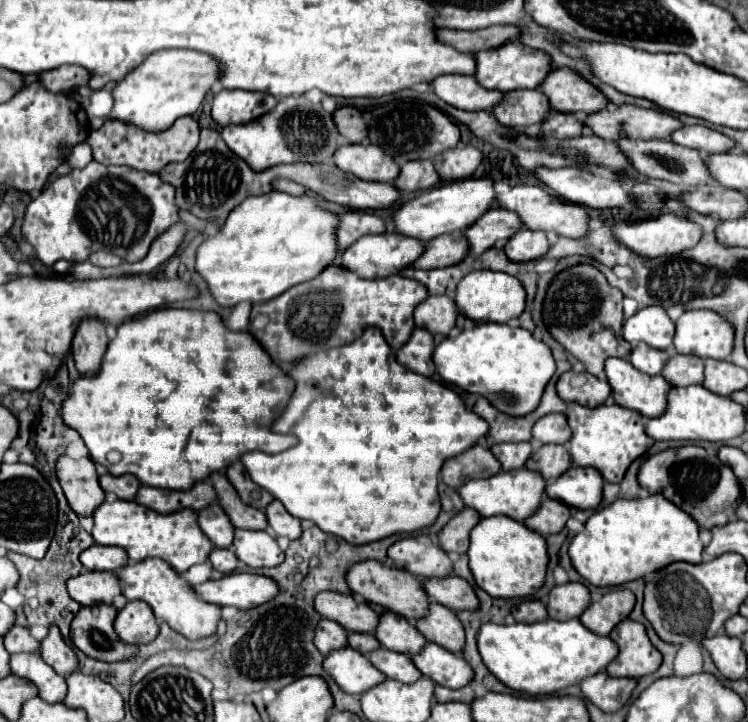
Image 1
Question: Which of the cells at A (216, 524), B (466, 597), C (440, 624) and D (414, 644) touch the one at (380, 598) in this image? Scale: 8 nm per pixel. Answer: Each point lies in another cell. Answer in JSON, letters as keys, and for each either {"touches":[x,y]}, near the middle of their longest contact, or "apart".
{"A":"apart","B":{"touches":[426,592]},"C":{"touches":[426,614]},"D":{"touches":[400,615]}}

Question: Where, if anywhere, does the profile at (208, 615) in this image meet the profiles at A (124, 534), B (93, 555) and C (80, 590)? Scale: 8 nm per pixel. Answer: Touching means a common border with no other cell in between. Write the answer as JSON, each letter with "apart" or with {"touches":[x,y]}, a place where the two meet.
{"A":{"touches":[159,558]},"B":{"touches":[122,566]},"C":{"touches":[119,580]}}

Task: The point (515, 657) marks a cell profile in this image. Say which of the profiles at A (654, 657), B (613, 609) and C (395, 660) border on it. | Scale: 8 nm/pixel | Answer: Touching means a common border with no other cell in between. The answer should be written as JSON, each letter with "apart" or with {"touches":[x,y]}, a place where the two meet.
{"A":{"touches":[616,652]},"B":{"touches":[591,630]},"C":"apart"}

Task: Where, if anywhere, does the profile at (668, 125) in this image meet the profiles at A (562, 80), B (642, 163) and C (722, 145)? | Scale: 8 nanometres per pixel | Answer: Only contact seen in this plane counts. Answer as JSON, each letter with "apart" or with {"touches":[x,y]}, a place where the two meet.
{"A":{"touches":[599,110]},"B":{"touches":[641,139]},"C":{"touches":[675,130]}}

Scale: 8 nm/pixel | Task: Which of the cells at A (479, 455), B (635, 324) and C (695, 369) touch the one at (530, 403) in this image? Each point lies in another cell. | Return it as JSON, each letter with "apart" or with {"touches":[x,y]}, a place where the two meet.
{"A":"apart","B":"apart","C":"apart"}

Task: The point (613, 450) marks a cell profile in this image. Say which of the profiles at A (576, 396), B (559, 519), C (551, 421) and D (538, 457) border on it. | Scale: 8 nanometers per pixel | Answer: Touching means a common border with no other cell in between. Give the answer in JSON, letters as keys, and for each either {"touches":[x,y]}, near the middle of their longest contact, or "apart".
{"A":{"touches":[588,406]},"B":"apart","C":{"touches":[569,428]},"D":{"touches":[569,455]}}

